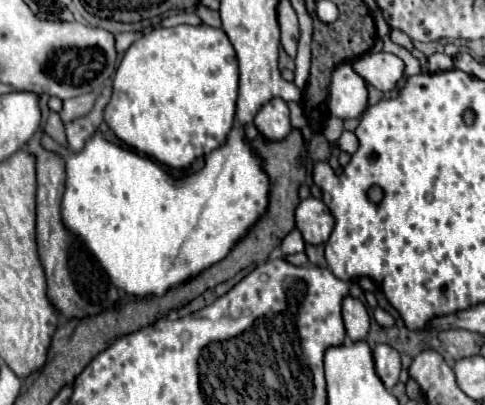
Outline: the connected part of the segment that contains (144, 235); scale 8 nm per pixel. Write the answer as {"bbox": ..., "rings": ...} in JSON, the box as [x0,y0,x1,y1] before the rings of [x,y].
{"bbox":[61,126,269,296],"rings":[[[235,126],[225,144],[205,156],[203,168],[187,172],[183,178],[177,178],[145,154],[105,140],[99,130],[85,142],[81,152],[69,154],[65,162],[67,178],[61,220],[69,232],[83,240],[111,282],[131,296],[163,296],[169,288],[221,262],[265,214],[269,204],[269,176],[261,168],[261,156],[253,152],[253,146],[245,138],[245,126]]]}

